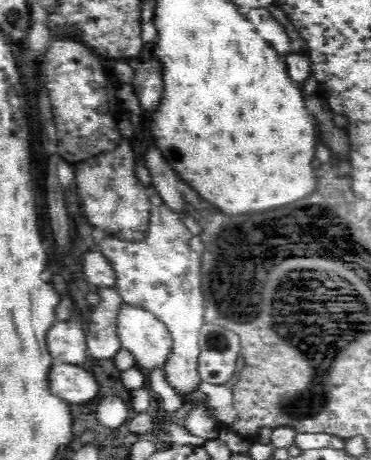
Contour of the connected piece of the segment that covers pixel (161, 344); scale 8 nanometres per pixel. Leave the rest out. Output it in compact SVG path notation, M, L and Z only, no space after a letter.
M121 303L117 315L117 336L121 347L133 353L142 370L147 372L165 366L172 349L172 335L154 313Z

